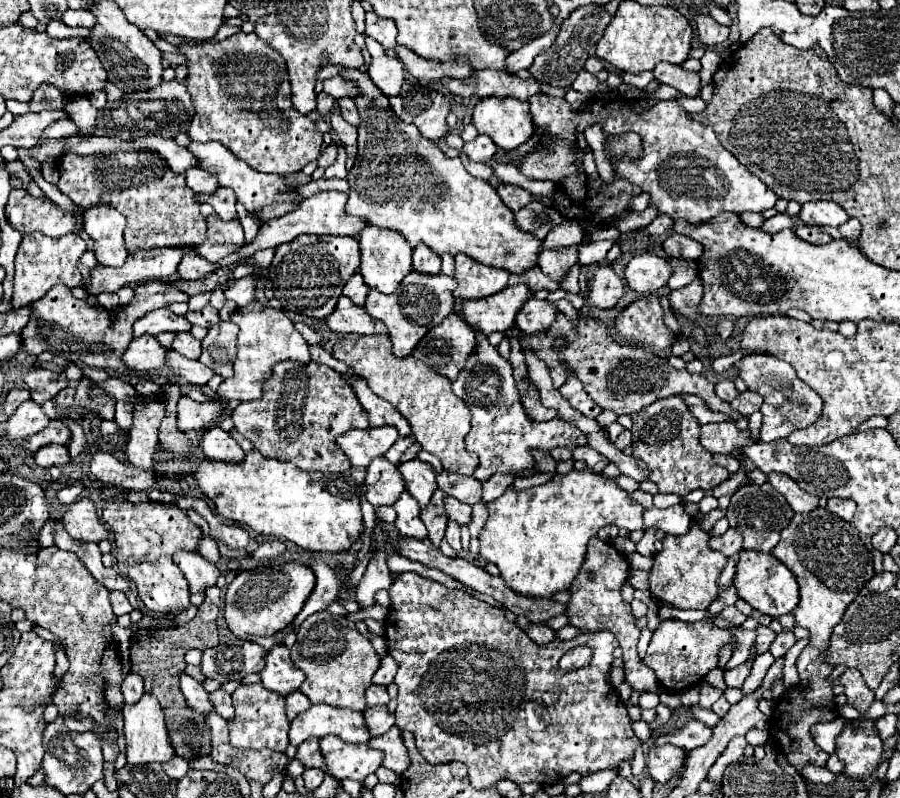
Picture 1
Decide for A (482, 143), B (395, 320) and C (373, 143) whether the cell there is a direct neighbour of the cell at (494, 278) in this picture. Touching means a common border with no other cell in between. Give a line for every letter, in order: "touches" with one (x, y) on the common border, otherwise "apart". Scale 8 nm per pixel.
A: apart
B: touches (456, 287)
C: touches (483, 263)

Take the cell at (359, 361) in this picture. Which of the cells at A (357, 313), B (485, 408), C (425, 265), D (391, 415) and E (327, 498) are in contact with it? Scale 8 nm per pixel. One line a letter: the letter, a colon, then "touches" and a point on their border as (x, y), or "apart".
A: touches (374, 333)
B: touches (469, 427)
C: apart
D: touches (387, 401)
E: apart

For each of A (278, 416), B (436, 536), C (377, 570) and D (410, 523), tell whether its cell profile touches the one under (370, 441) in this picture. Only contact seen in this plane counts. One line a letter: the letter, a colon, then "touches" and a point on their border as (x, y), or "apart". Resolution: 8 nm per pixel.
A: touches (340, 447)
B: apart
C: apart
D: apart

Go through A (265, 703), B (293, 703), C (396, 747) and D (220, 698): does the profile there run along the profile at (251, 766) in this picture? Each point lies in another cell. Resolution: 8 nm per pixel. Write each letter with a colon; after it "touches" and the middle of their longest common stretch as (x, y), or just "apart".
A: touches (250, 748)
B: apart
C: apart
D: touches (221, 716)

